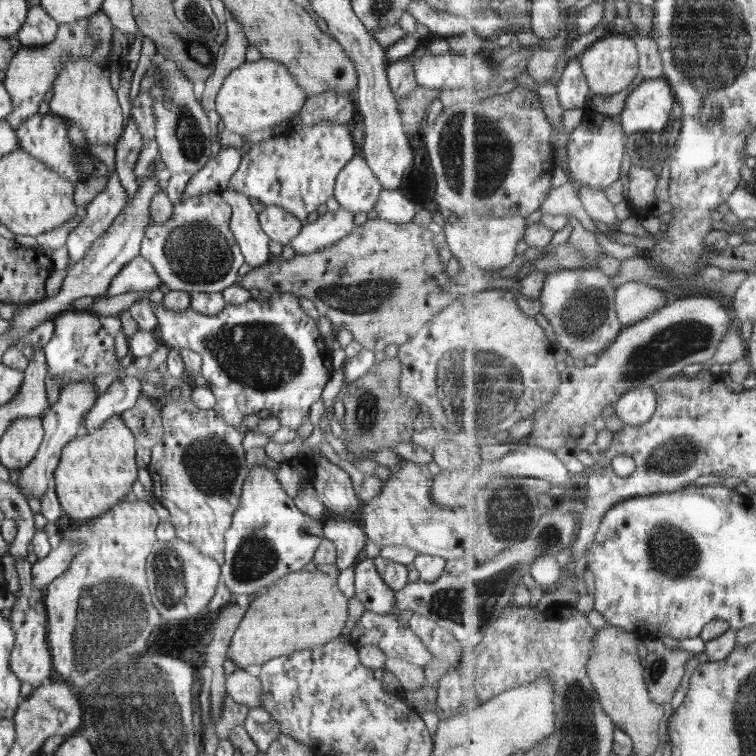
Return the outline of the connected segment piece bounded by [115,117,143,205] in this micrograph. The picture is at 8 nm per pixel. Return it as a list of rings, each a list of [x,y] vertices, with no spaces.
[[[130,117],[124,134],[119,138],[115,148],[115,168],[117,169],[117,175],[120,178],[120,182],[122,182],[122,186],[126,188],[126,194],[128,194],[126,205],[129,204],[132,196],[140,188],[140,183],[136,181],[136,174],[134,174],[134,166],[136,166],[142,145],[143,135],[139,132],[134,117]]]

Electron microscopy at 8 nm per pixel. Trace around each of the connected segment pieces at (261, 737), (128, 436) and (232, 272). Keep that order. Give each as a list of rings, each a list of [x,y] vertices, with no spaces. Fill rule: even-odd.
[[[260,706],[249,709],[243,726],[257,746],[257,750],[264,753],[268,751],[270,743],[282,733],[279,731],[278,722]]]
[[[120,416],[110,417],[105,423],[102,423],[100,428],[92,429],[86,434],[80,433],[63,446],[60,462],[54,472],[54,488],[61,510],[66,512],[66,516],[71,521],[84,521],[100,517],[125,500],[128,492],[133,490],[133,484],[137,481],[137,470],[134,435]]]
[[[220,192],[182,198],[178,204],[173,205],[172,216],[166,223],[152,224],[146,228],[139,255],[152,264],[162,284],[166,284],[171,291],[220,293],[240,280],[238,272],[245,262],[238,241],[230,229],[230,216],[230,204],[226,203]]]

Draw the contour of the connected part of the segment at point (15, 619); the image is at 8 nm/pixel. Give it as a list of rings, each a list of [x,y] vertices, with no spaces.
[[[27,558],[16,560],[15,567],[20,579],[20,591],[15,596],[10,623],[14,626],[16,640],[10,655],[10,666],[18,679],[30,682],[32,687],[42,685],[45,678],[52,676],[52,655],[47,641],[47,611],[44,603],[44,590],[38,590],[32,585],[32,564]]]

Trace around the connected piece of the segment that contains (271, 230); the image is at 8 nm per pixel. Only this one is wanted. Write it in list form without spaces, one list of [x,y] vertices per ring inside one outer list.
[[[265,206],[258,218],[262,230],[270,237],[270,240],[282,245],[290,243],[306,223],[282,207],[274,206]]]

